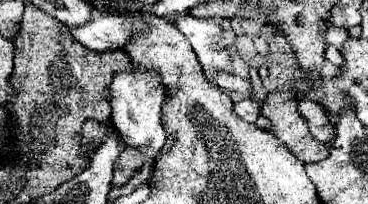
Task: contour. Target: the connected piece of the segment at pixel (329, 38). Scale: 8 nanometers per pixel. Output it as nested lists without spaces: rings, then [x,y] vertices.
[[[329,25],[329,27],[327,27],[327,33],[325,33],[325,41],[327,41],[327,43],[335,45],[337,49],[341,49],[341,45],[345,43],[345,39],[347,39],[347,33],[345,33],[343,29],[333,27],[333,25]]]

